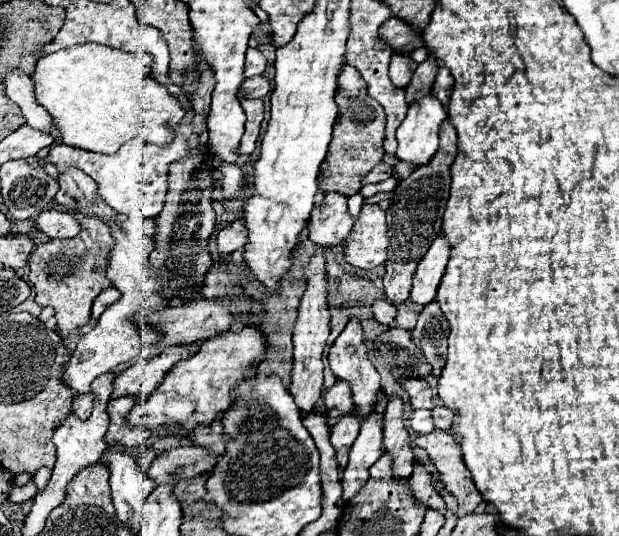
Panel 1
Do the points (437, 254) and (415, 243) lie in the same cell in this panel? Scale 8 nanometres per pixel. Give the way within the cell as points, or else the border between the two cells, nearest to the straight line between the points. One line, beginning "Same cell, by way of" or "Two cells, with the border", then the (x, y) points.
Two cells, with the border (409, 300), (417, 264), (419, 264), (427, 250), (431, 247), (431, 244), (441, 234)

